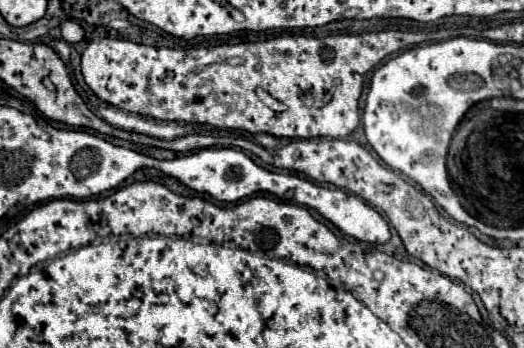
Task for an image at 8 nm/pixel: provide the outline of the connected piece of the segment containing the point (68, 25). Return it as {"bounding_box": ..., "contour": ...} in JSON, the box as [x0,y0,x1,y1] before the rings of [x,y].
{"bounding_box":[61,21,83,43],"contour":[[[65,21],[63,25],[61,25],[61,35],[63,35],[63,39],[67,41],[67,43],[79,43],[81,39],[83,39],[83,27],[79,25],[79,23],[75,23],[75,21]]]}

